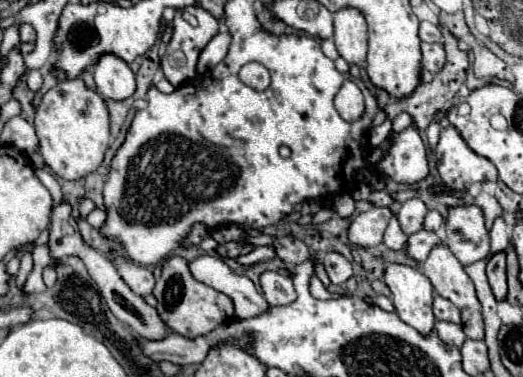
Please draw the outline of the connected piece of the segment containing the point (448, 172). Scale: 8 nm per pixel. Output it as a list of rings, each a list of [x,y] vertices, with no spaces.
[[[448,126],[440,134],[436,146],[436,164],[442,182],[450,188],[464,190],[476,182],[496,182],[498,170],[494,164],[472,152],[456,128]]]

